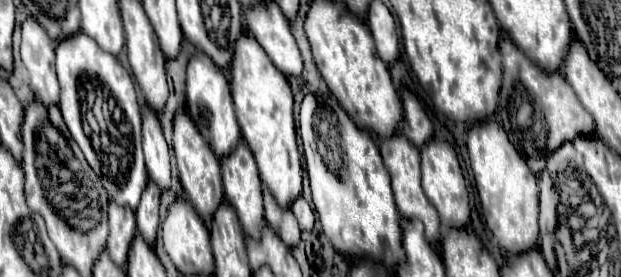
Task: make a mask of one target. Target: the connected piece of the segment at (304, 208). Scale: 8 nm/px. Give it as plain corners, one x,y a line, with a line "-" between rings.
300,196
294,204
292,204
292,212
300,224
300,230
312,230
314,226
314,212
310,208
310,204

